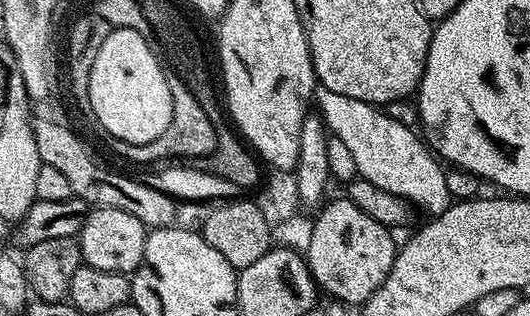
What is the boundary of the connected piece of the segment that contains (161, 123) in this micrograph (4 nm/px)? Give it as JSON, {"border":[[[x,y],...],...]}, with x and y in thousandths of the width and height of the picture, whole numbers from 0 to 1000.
{"border":[[[215,92],[194,130],[183,177],[175,187],[164,326],[175,335],[185,383],[211,440],[228,440],[245,453],[275,453],[291,446],[313,408],[313,396],[321,396],[325,332],[313,225],[311,215],[302,215],[302,199],[287,165],[289,139],[285,133],[279,139],[279,133],[274,111],[253,92]]]}

